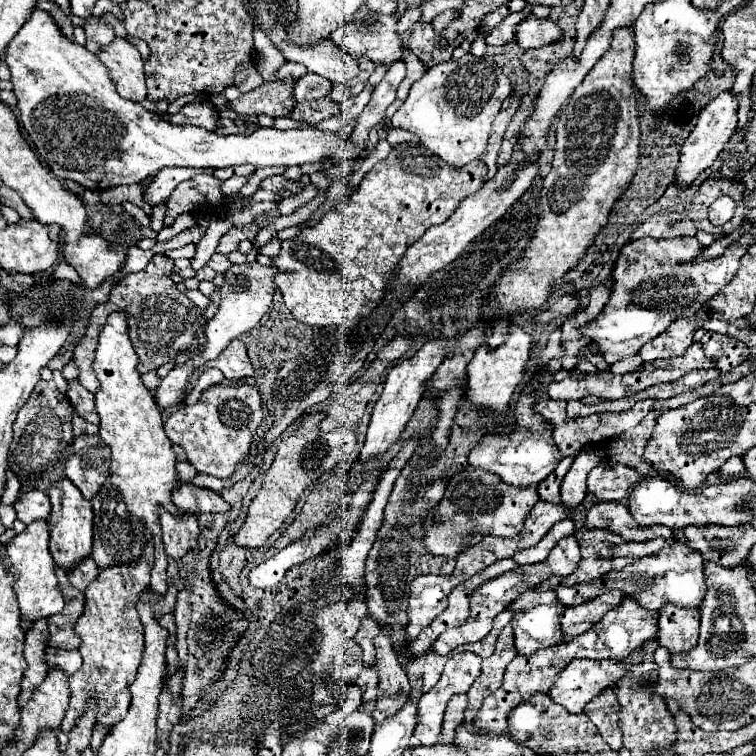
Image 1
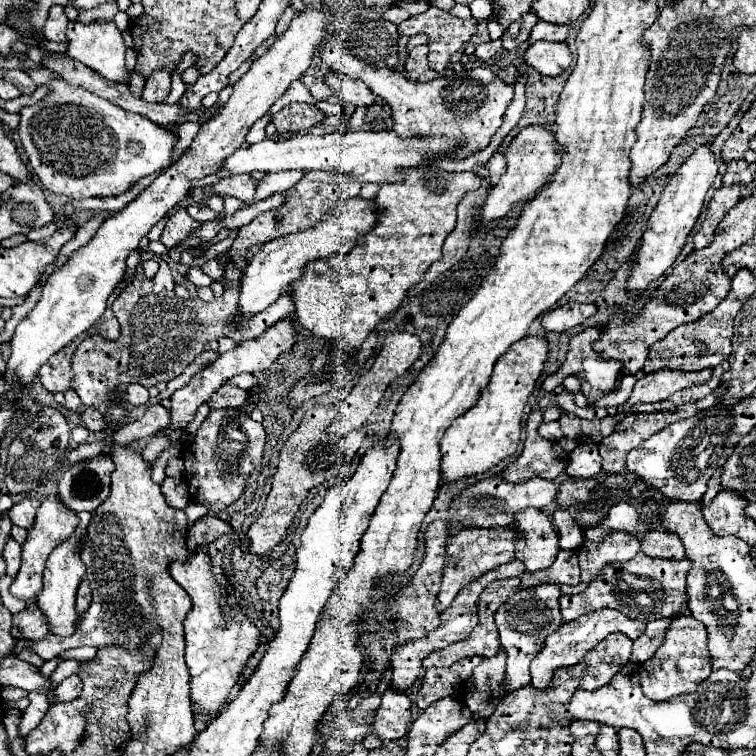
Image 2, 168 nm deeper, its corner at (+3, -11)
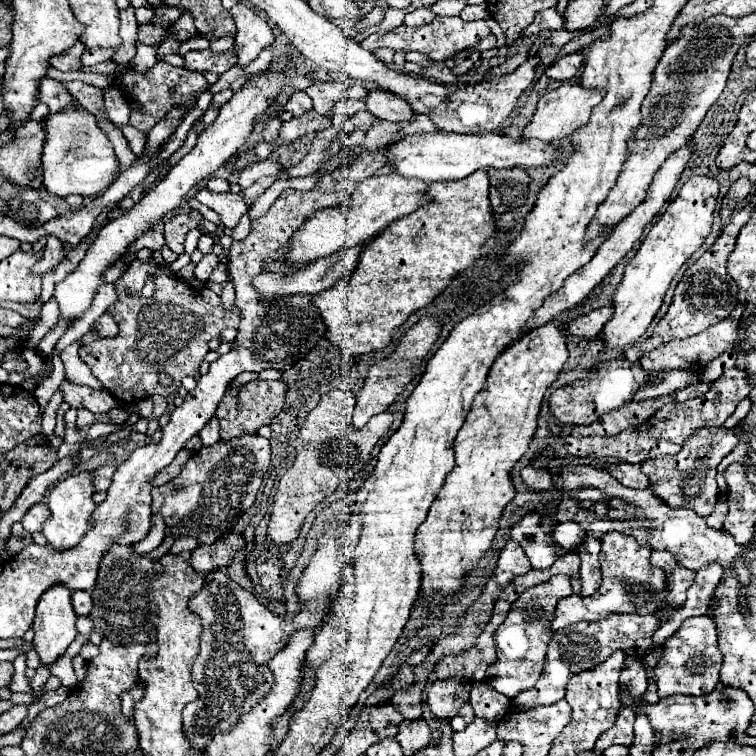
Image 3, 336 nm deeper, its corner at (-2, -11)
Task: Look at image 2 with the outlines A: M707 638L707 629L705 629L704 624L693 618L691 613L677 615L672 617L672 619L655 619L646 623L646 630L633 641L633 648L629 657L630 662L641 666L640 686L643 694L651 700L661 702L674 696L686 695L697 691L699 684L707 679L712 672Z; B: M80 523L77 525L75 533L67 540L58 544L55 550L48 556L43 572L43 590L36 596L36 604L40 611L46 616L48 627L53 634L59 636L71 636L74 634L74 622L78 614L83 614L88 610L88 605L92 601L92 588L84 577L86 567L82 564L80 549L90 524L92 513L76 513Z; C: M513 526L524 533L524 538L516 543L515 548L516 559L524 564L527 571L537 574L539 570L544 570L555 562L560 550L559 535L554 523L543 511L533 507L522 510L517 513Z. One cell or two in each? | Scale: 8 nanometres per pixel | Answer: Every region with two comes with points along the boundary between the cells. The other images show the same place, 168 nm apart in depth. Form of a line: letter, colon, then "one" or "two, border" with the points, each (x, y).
A: two, border (671, 619), (658, 648), (640, 665)
B: two, border (85, 578), (80, 583), (78, 593), (75, 596), (75, 609), (79, 613)
C: one

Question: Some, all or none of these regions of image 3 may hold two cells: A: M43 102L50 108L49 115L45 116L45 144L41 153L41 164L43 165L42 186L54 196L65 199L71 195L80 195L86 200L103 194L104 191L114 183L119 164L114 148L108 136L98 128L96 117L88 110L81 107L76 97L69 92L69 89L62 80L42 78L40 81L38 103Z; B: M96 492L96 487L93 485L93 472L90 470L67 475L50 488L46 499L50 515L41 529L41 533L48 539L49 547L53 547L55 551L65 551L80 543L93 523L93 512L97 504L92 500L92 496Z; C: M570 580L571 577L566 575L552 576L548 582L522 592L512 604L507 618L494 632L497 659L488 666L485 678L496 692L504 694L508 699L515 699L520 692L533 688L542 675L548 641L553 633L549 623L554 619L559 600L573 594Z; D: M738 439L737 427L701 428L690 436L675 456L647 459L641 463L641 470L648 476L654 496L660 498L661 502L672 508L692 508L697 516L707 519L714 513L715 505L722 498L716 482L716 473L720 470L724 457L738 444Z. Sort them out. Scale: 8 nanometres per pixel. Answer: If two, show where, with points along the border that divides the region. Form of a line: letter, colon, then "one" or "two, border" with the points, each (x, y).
A: two, border (80, 107), (71, 106), (50, 113)
B: one
C: one
D: one

